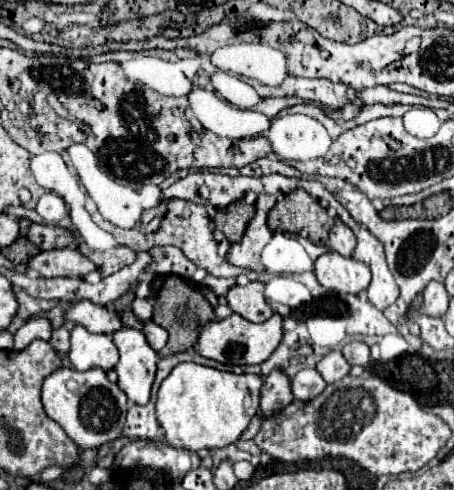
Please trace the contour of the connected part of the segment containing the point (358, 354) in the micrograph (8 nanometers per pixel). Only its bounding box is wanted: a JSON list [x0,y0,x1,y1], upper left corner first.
[342,341,370,367]

